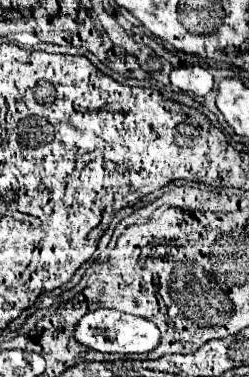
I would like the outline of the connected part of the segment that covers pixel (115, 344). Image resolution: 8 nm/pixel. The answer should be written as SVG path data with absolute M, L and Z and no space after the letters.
M95 309L87 315L81 317L81 321L75 325L73 337L83 343L89 349L95 351L105 351L105 353L147 353L151 349L157 347L159 343L159 329L143 317L135 317L135 315L125 315L125 313L117 313L117 309Z

